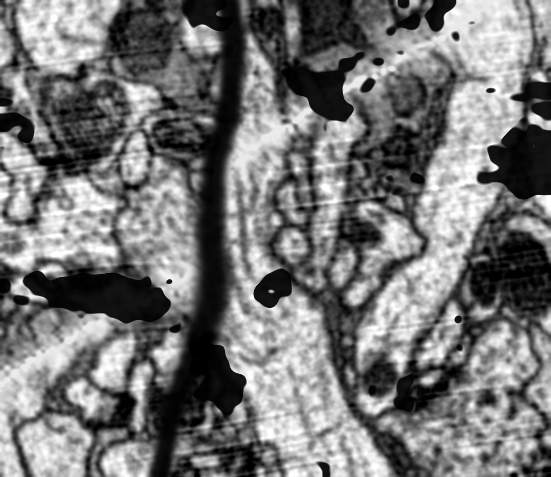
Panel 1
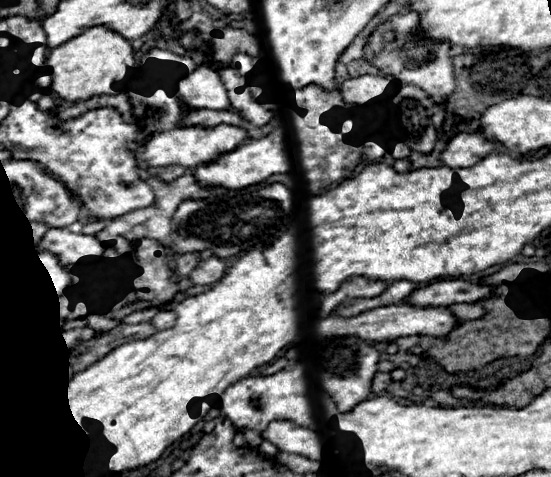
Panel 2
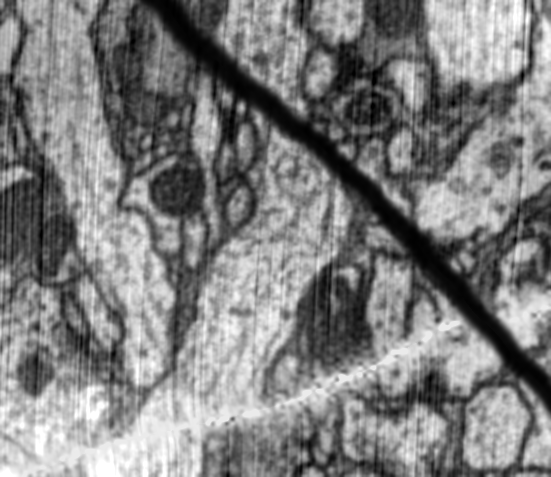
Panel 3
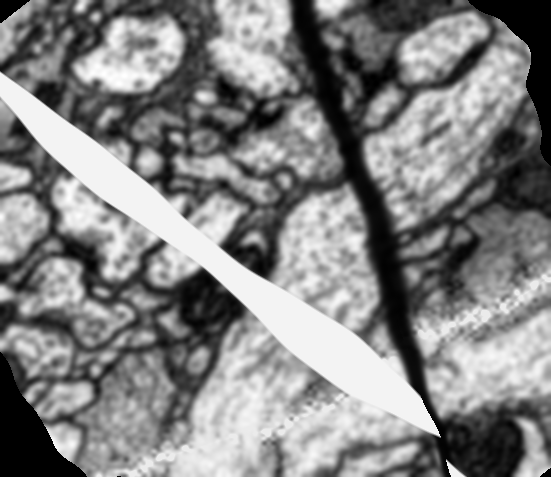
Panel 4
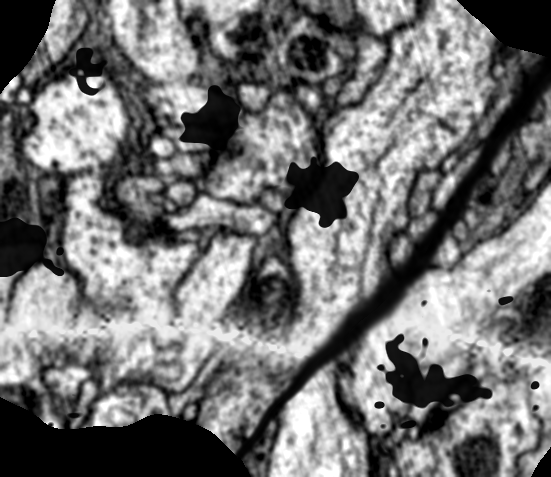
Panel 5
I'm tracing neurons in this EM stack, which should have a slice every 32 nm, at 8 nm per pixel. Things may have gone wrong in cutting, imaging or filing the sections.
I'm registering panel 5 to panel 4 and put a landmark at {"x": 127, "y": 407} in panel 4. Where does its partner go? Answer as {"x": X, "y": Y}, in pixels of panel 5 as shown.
{"x": 236, "y": 425}

